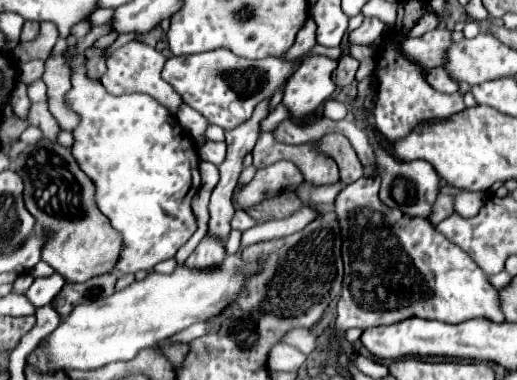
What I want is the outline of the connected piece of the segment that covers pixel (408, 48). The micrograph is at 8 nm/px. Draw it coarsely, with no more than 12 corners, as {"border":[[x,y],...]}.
{"border":[[436,30],[402,44],[420,66],[444,66],[452,30]]}

